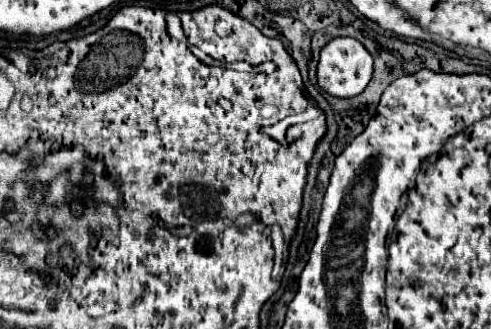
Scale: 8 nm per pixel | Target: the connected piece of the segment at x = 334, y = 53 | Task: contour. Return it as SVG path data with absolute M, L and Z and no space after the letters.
M336 37L324 45L318 61L318 85L334 97L356 97L364 91L372 77L372 55L364 45L352 37Z

